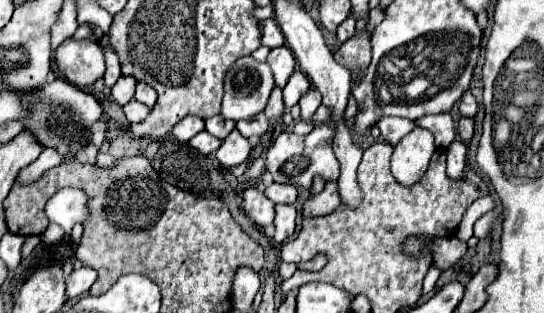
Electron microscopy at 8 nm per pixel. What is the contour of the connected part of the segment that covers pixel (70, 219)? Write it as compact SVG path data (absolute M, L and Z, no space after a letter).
M61 188L49 198L45 214L51 222L57 222L65 230L65 236L69 236L73 224L83 224L89 216L87 194L81 194L77 188Z

